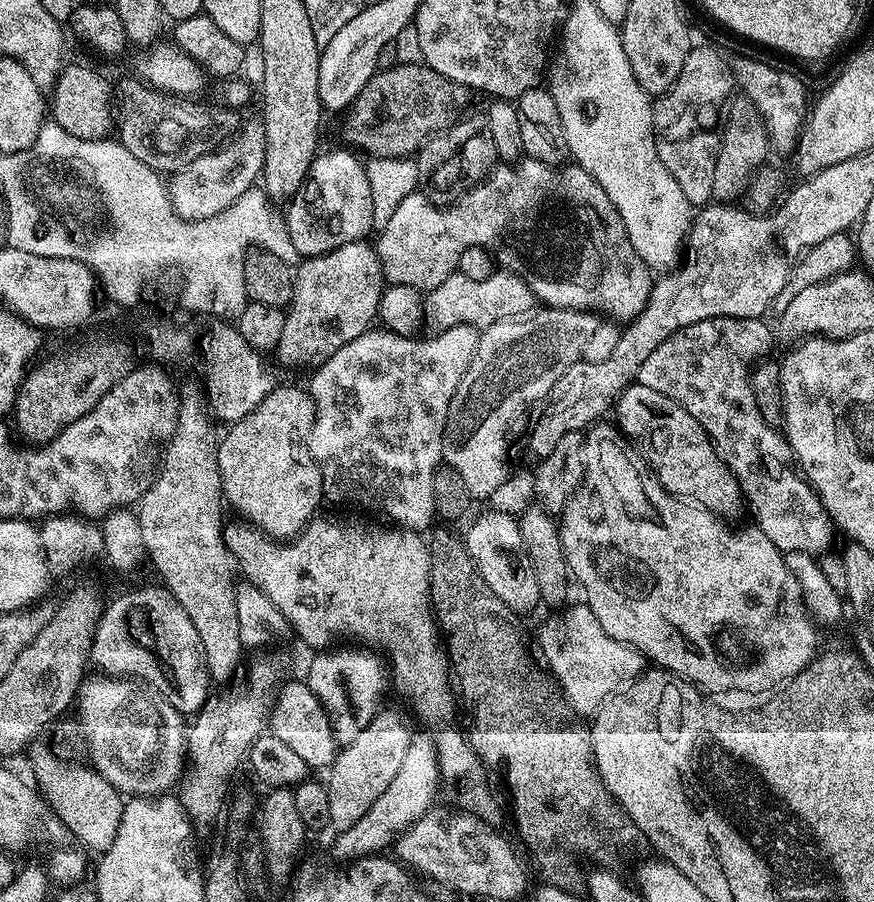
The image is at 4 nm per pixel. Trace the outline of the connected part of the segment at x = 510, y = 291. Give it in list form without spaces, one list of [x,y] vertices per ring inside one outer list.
[[[459,270],[451,272],[446,282],[438,282],[424,298],[424,323],[433,333],[450,330],[450,326],[468,324],[474,329],[483,330],[499,320],[515,320],[518,314],[524,314],[533,307],[534,297],[524,281],[512,272],[493,270],[490,278],[483,282],[473,282]]]

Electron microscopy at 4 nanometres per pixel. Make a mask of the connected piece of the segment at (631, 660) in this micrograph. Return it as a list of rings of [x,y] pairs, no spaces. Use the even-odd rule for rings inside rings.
[[[579,603],[573,608],[565,607],[560,610],[565,612],[557,616],[549,615],[543,637],[548,647],[548,659],[561,671],[564,688],[567,688],[568,708],[577,717],[588,718],[599,712],[608,697],[615,696],[619,689],[631,684],[645,671],[646,660],[629,644],[610,638],[610,634],[598,626],[598,618],[594,618],[587,603]]]

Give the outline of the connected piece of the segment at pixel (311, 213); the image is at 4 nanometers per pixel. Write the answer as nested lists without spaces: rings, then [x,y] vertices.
[[[336,148],[333,152],[321,151],[317,154],[312,160],[312,165],[302,186],[287,201],[286,219],[290,242],[299,250],[301,257],[321,256],[330,250],[338,250],[338,246],[346,246],[350,242],[364,240],[367,232],[373,231],[374,198],[370,194],[368,169],[362,160],[360,164],[359,158],[361,159],[361,157],[355,151],[344,148]]]

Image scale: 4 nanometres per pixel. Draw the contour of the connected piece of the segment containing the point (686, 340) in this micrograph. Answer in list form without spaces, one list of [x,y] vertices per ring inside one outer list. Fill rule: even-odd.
[[[710,318],[694,322],[694,326],[686,326],[666,338],[666,342],[642,362],[642,370],[638,370],[636,378],[642,386],[650,386],[650,390],[658,390],[658,394],[666,394],[666,398],[678,402],[678,406],[706,430],[720,461],[738,482],[743,503],[756,519],[753,520],[755,527],[760,528],[780,552],[823,554],[833,547],[834,525],[828,519],[828,511],[816,497],[811,484],[794,467],[792,448],[787,439],[762,418],[762,410],[758,410],[758,402],[754,402],[750,369],[767,357],[772,348],[772,332],[764,323],[761,318]]]

